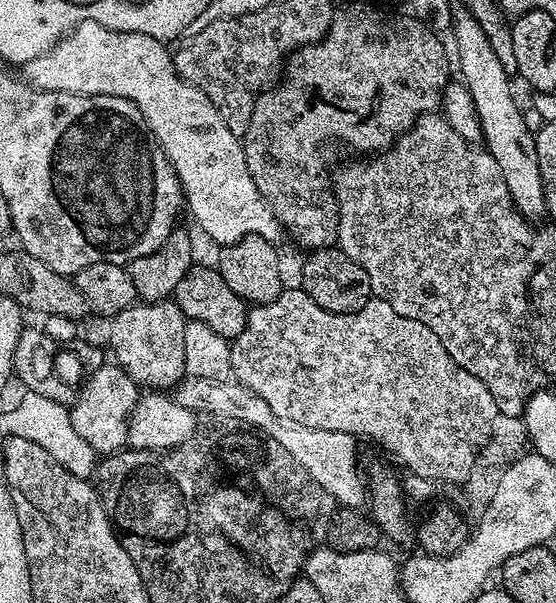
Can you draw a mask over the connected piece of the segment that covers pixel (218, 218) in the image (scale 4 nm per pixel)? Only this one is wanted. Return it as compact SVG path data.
M86 20L63 36L45 55L28 61L22 66L21 73L27 84L35 86L36 89L80 93L94 97L113 95L133 102L141 111L147 128L155 136L156 143L165 151L169 163L179 177L179 182L183 185L186 208L189 213L191 209L196 223L216 241L216 246L232 245L245 239L245 235L250 233L261 235L272 243L284 240L283 226L257 191L253 175L249 175L242 140L233 135L229 127L225 127L225 119L221 119L217 107L209 103L209 95L205 95L205 91L193 87L184 77L180 77L175 69L172 50L164 42L149 35L109 31L101 27L101 23Z

